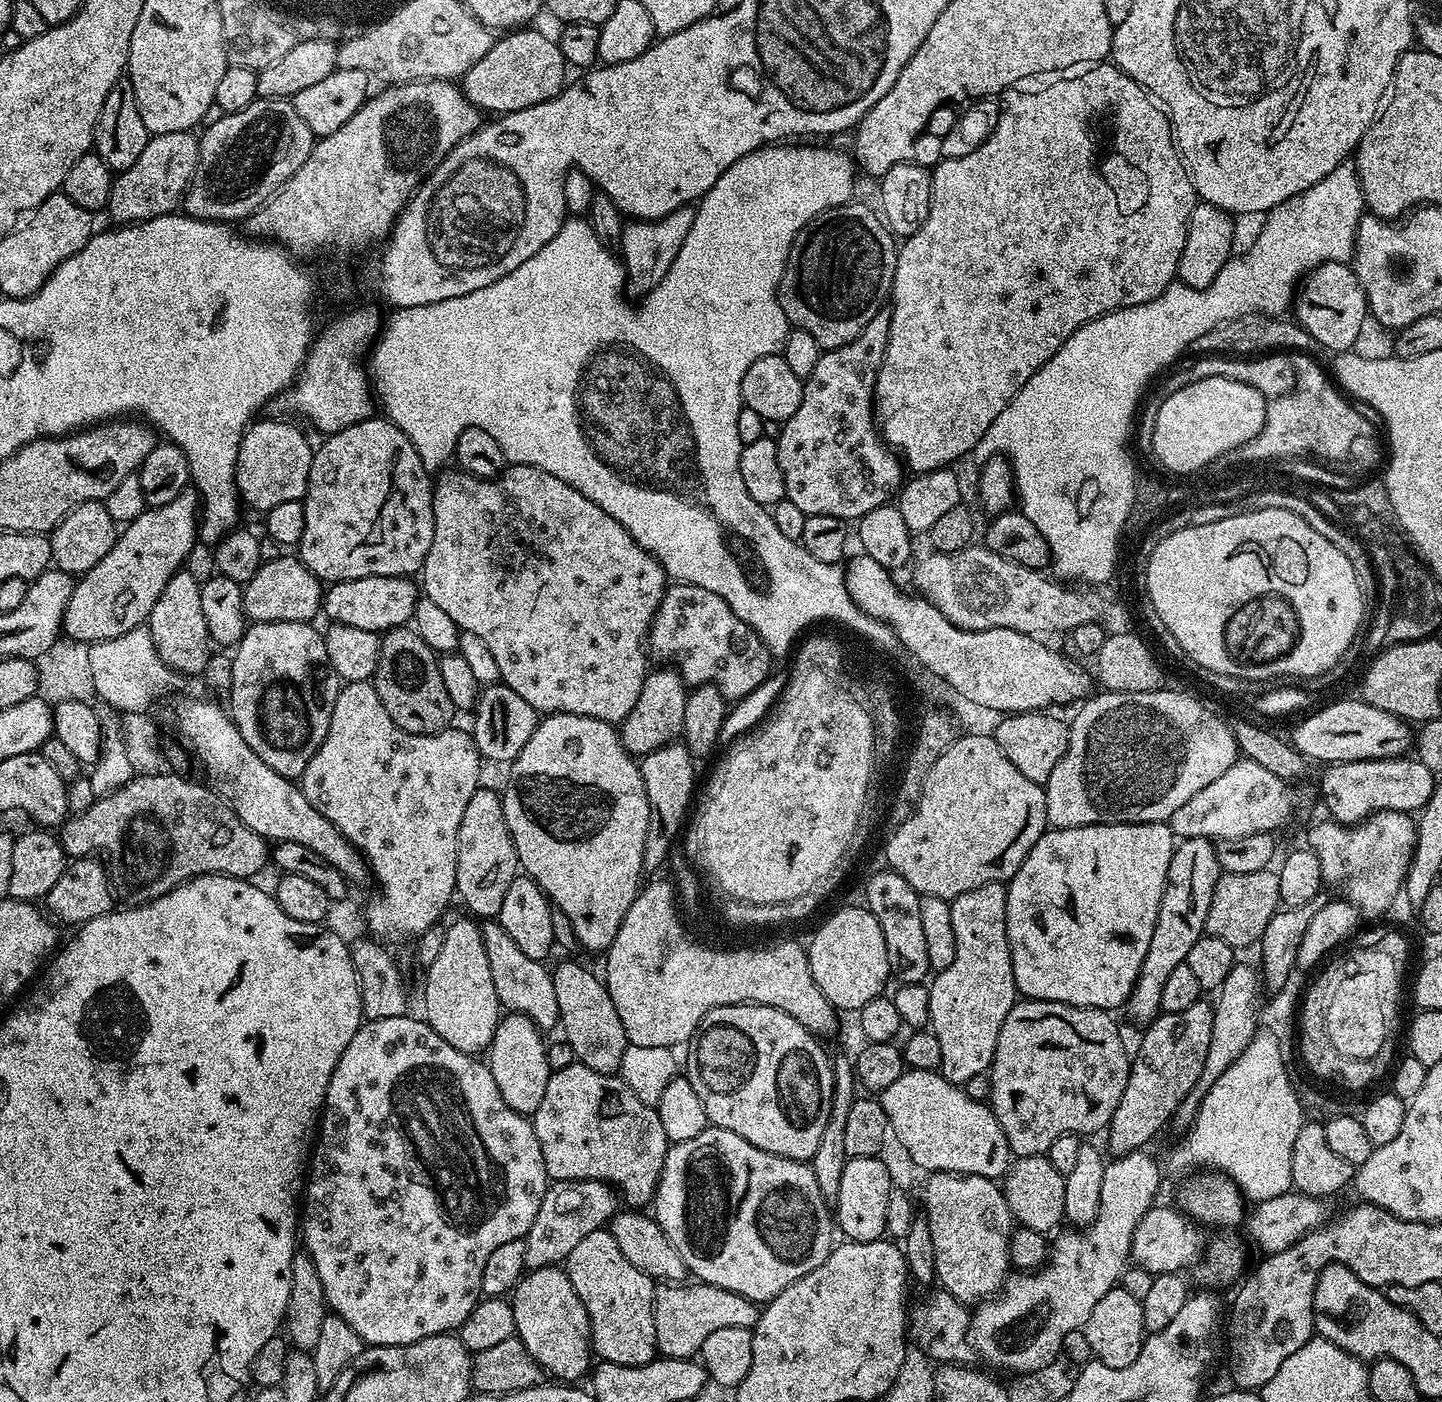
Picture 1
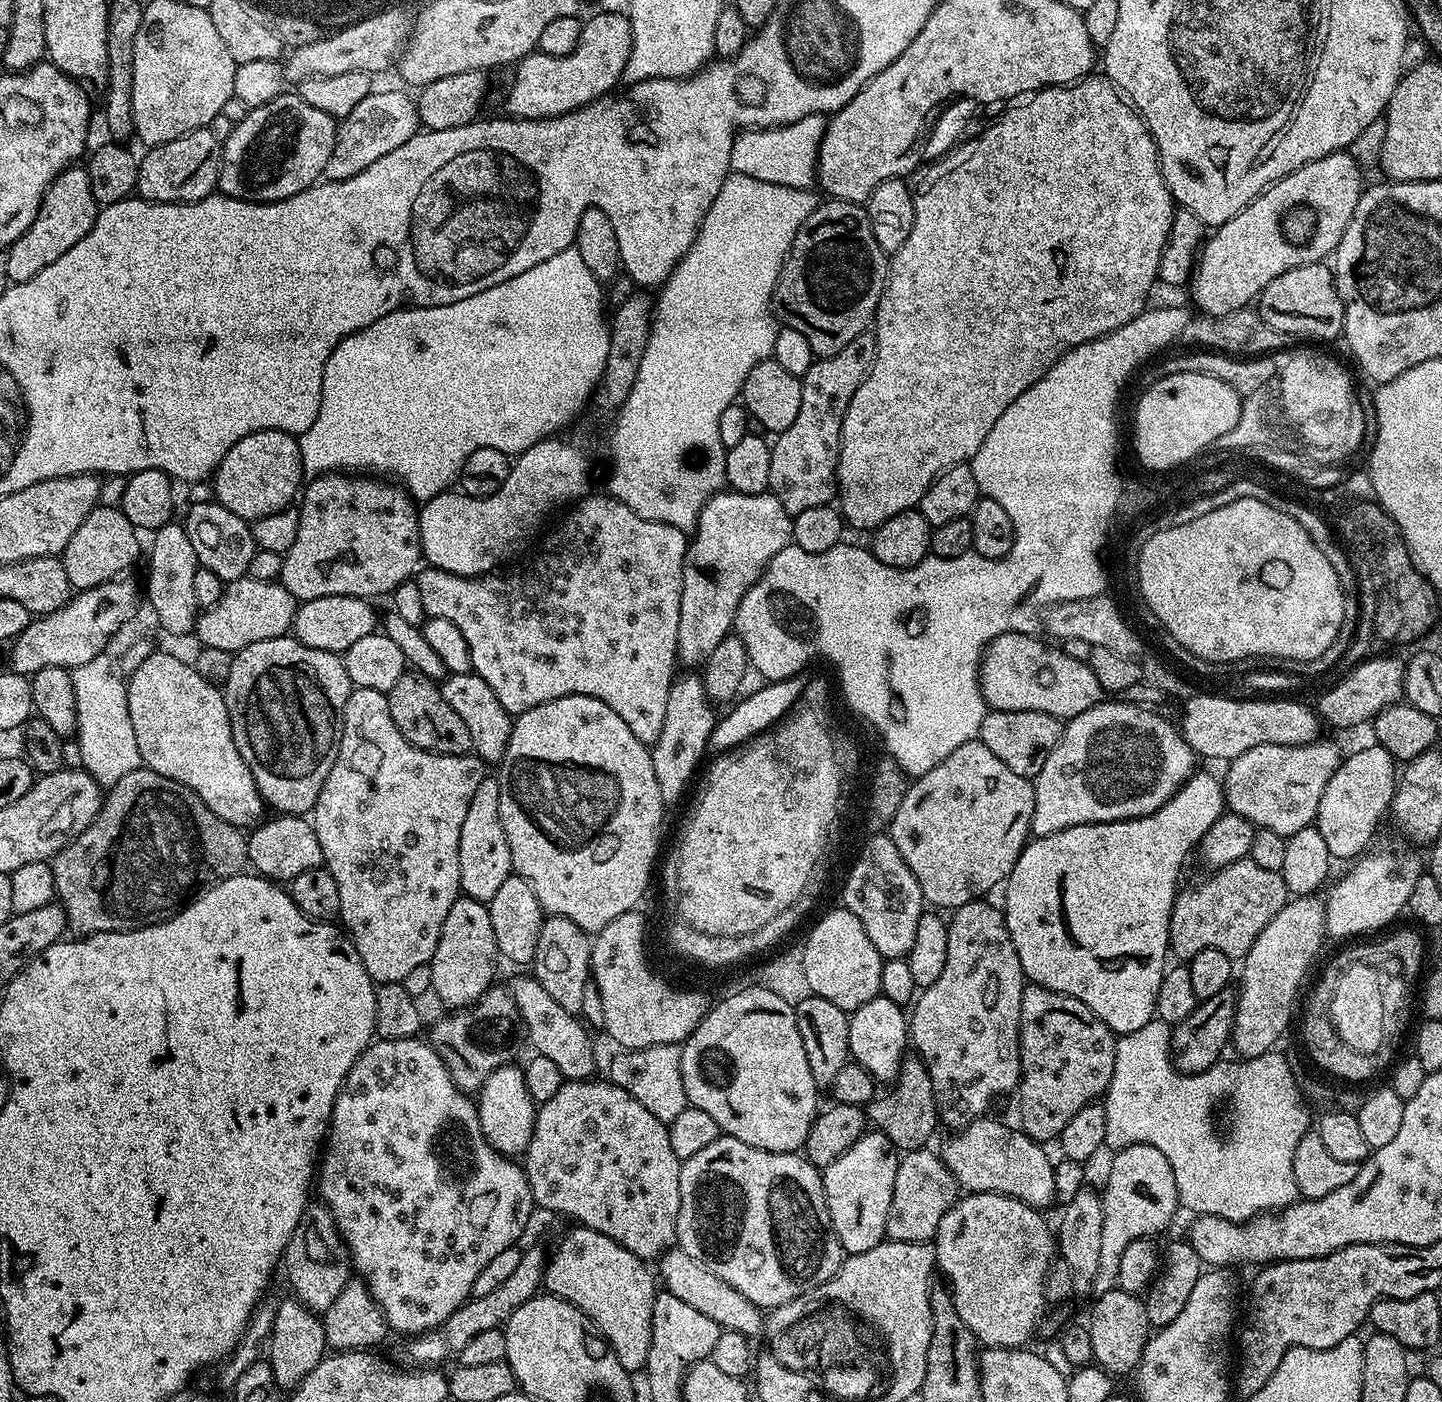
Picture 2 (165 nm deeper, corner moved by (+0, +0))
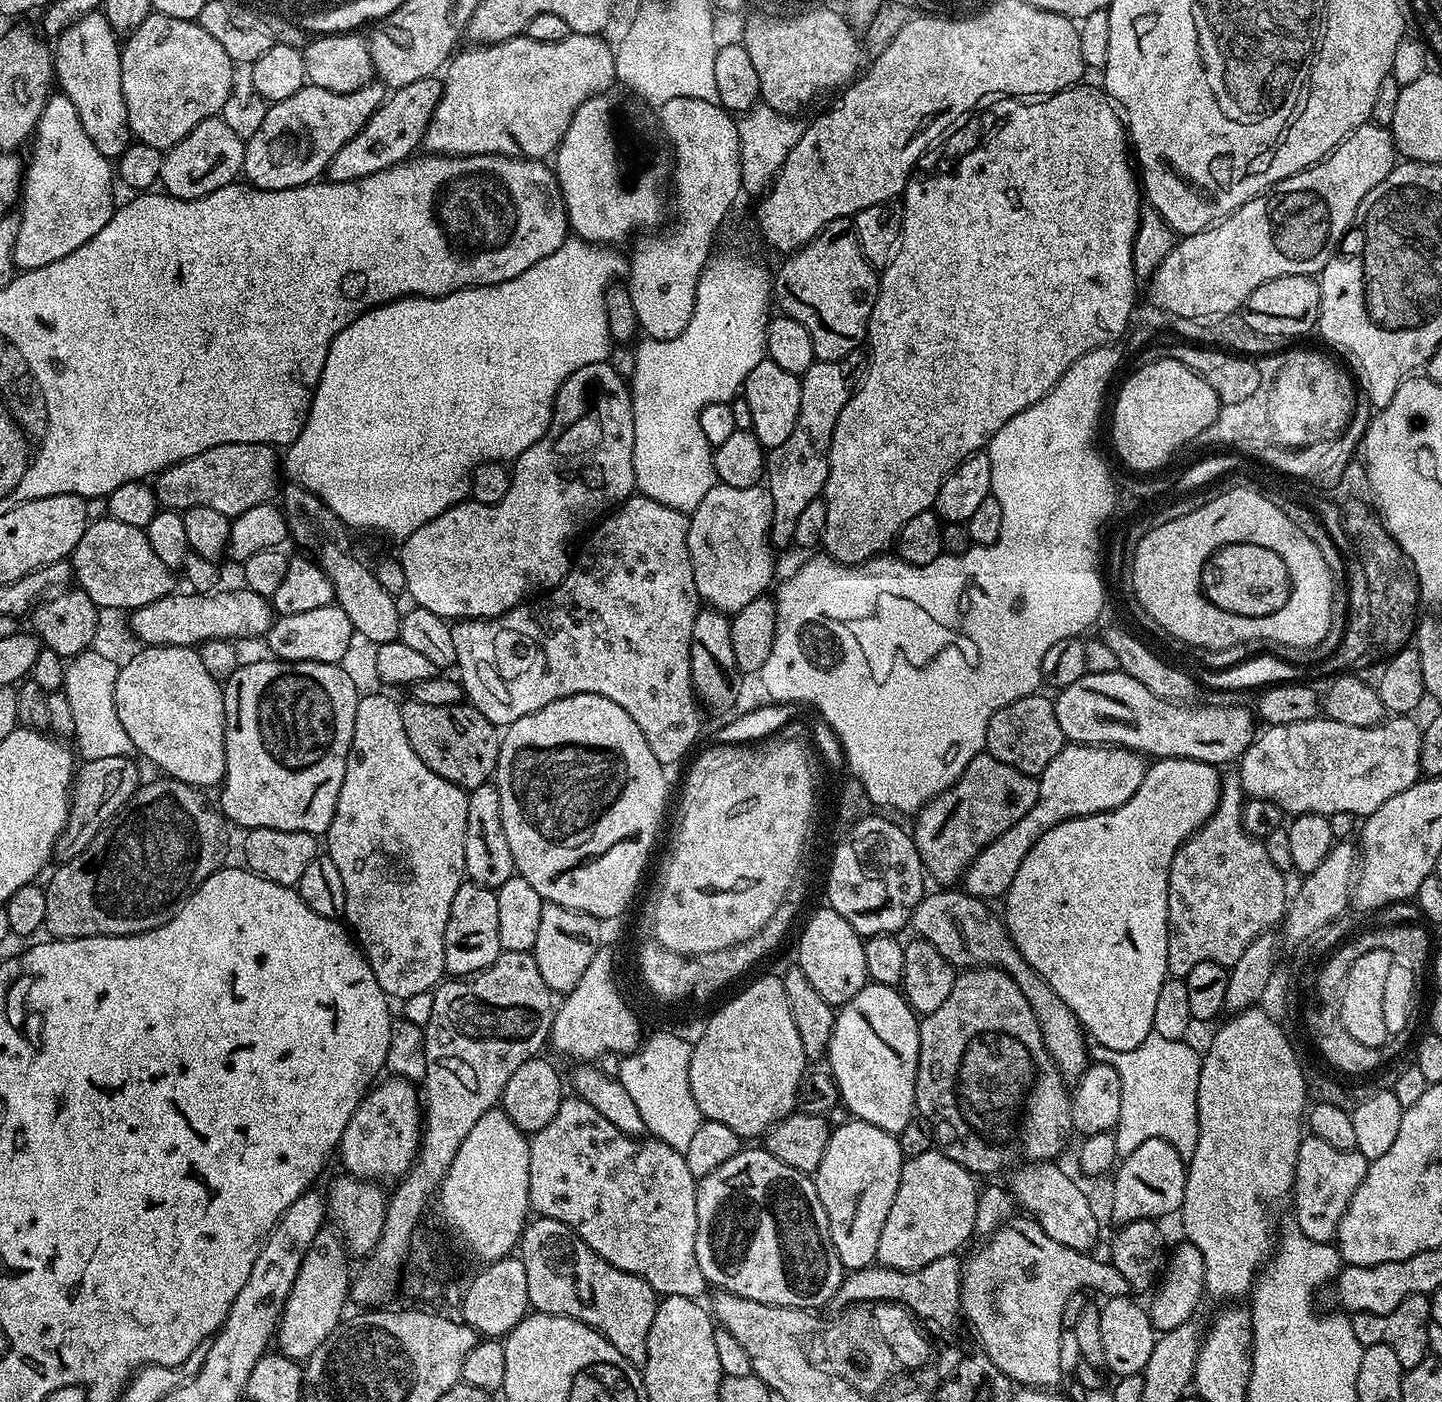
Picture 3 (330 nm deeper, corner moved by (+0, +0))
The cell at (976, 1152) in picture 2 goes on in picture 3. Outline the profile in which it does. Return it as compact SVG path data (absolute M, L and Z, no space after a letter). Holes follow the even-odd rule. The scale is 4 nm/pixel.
M1041 1162L1017 1167L1011 1173L1010 1195L1038 1226L1042 1226L1042 1230L1046 1230L1046 1234L1050 1234L1050 1238L1054 1238L1054 1242L1062 1242L1062 1246L1070 1246L1070 1250L1091 1253L1100 1236L1100 1220L1087 1194L1058 1165Z

